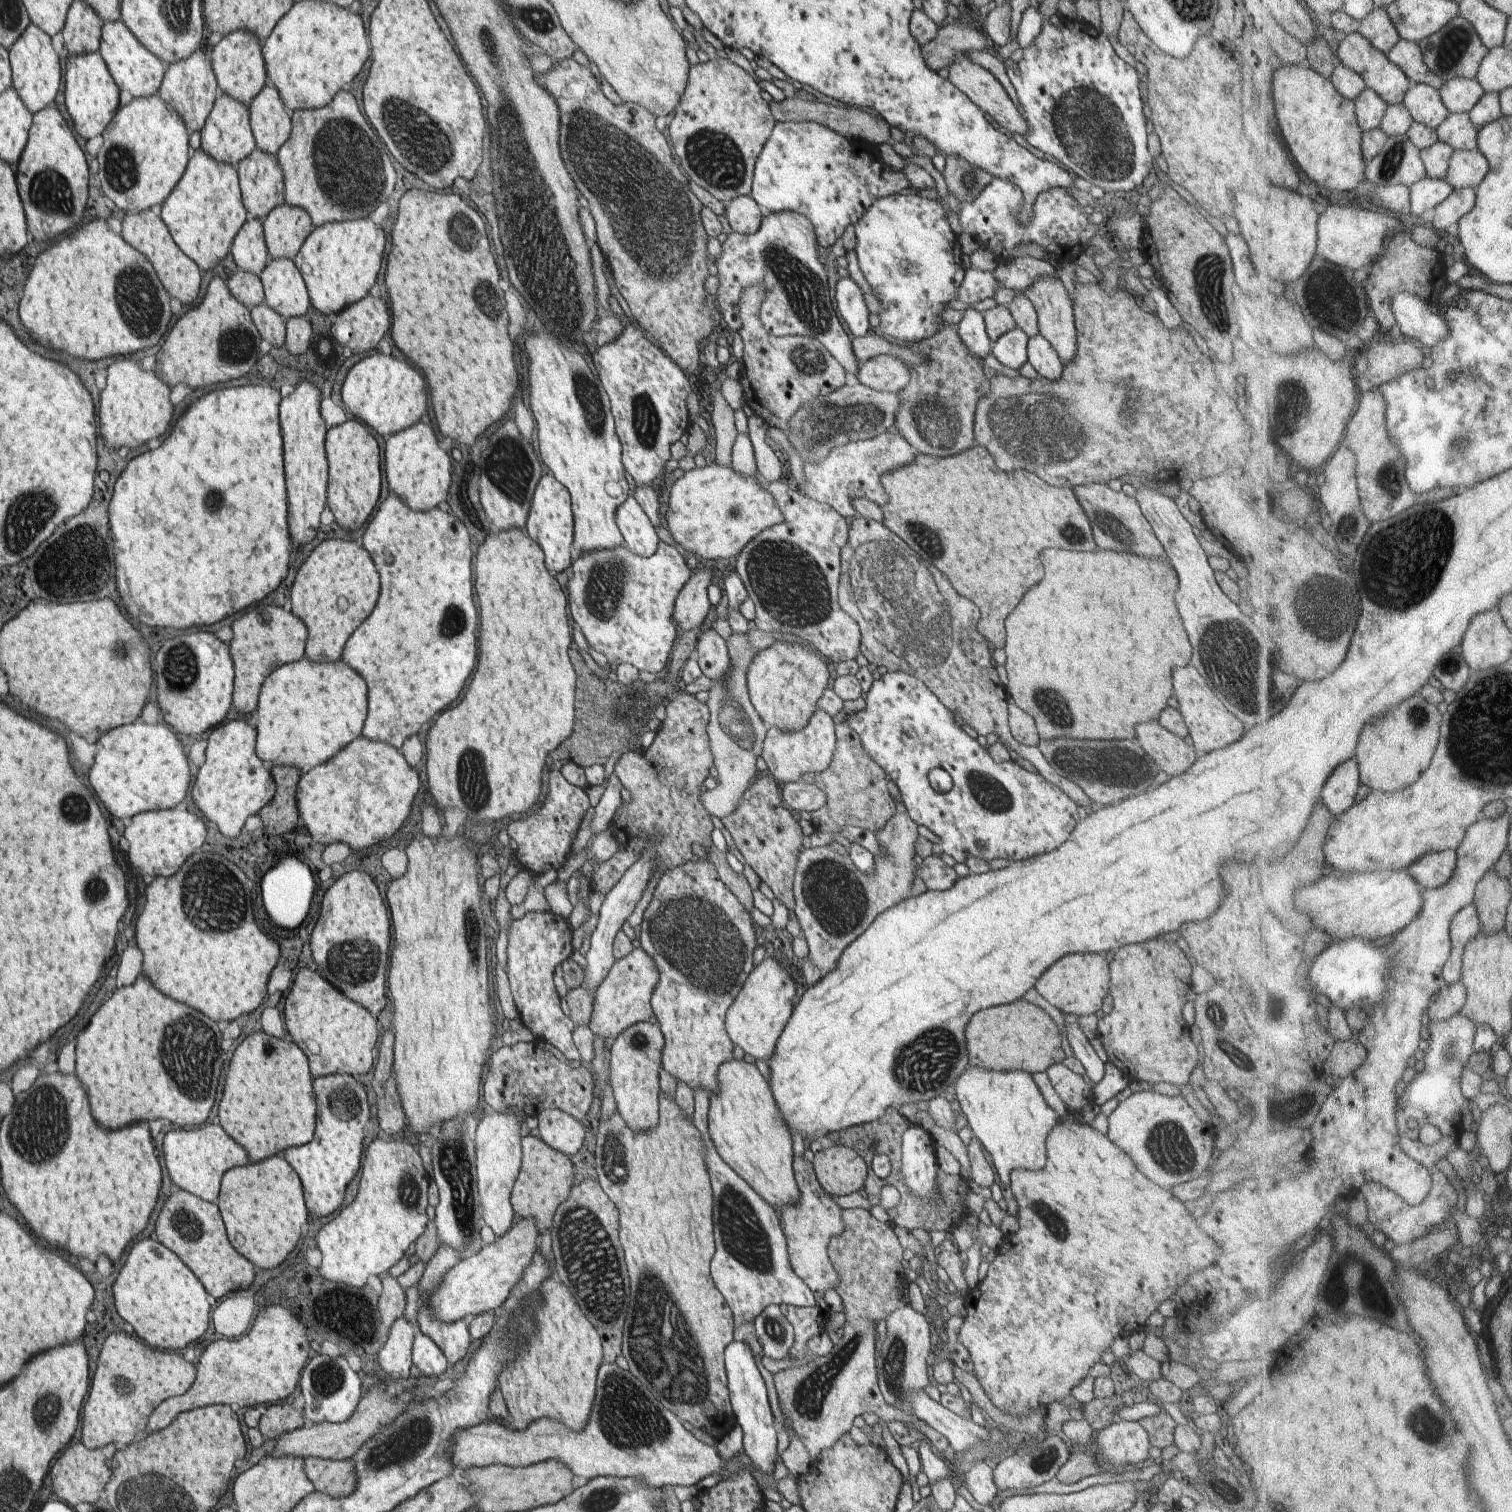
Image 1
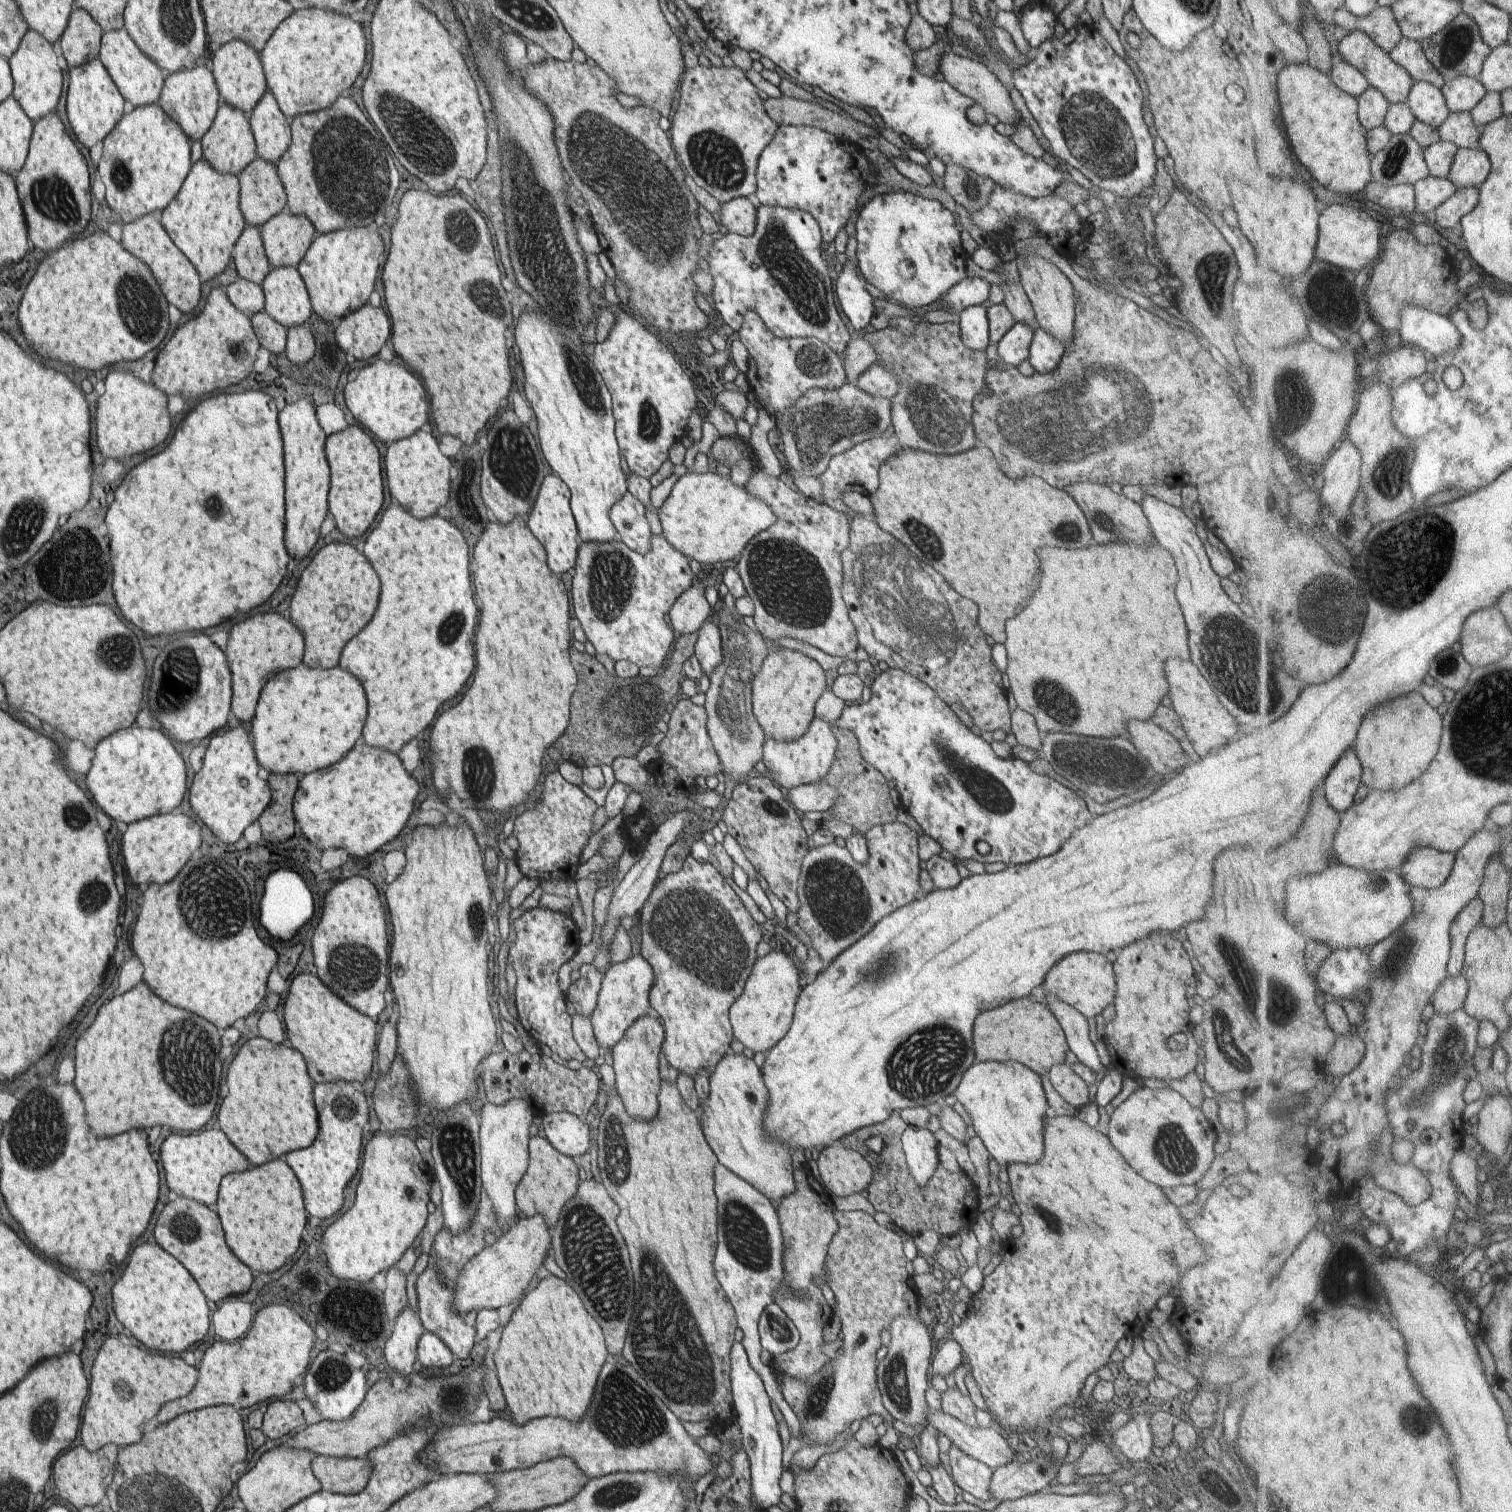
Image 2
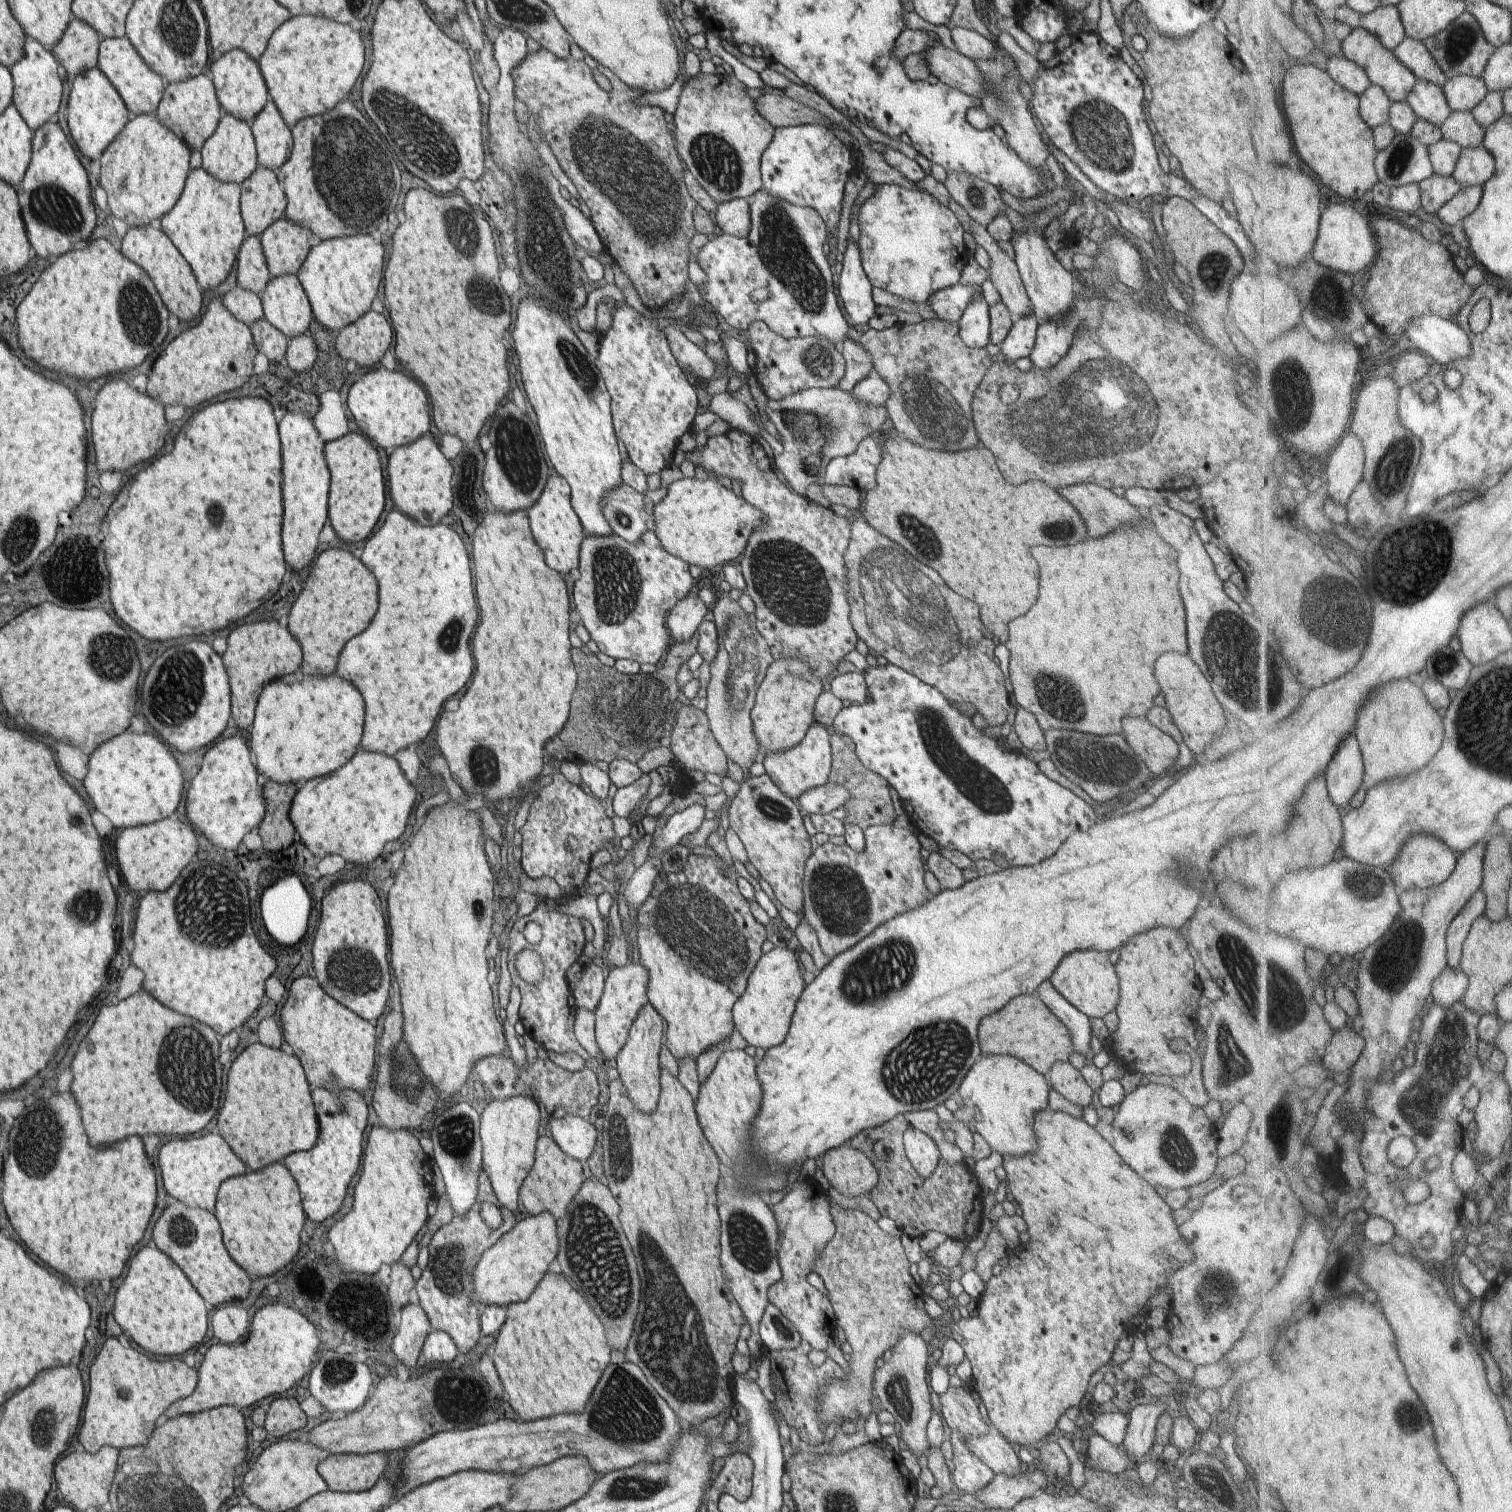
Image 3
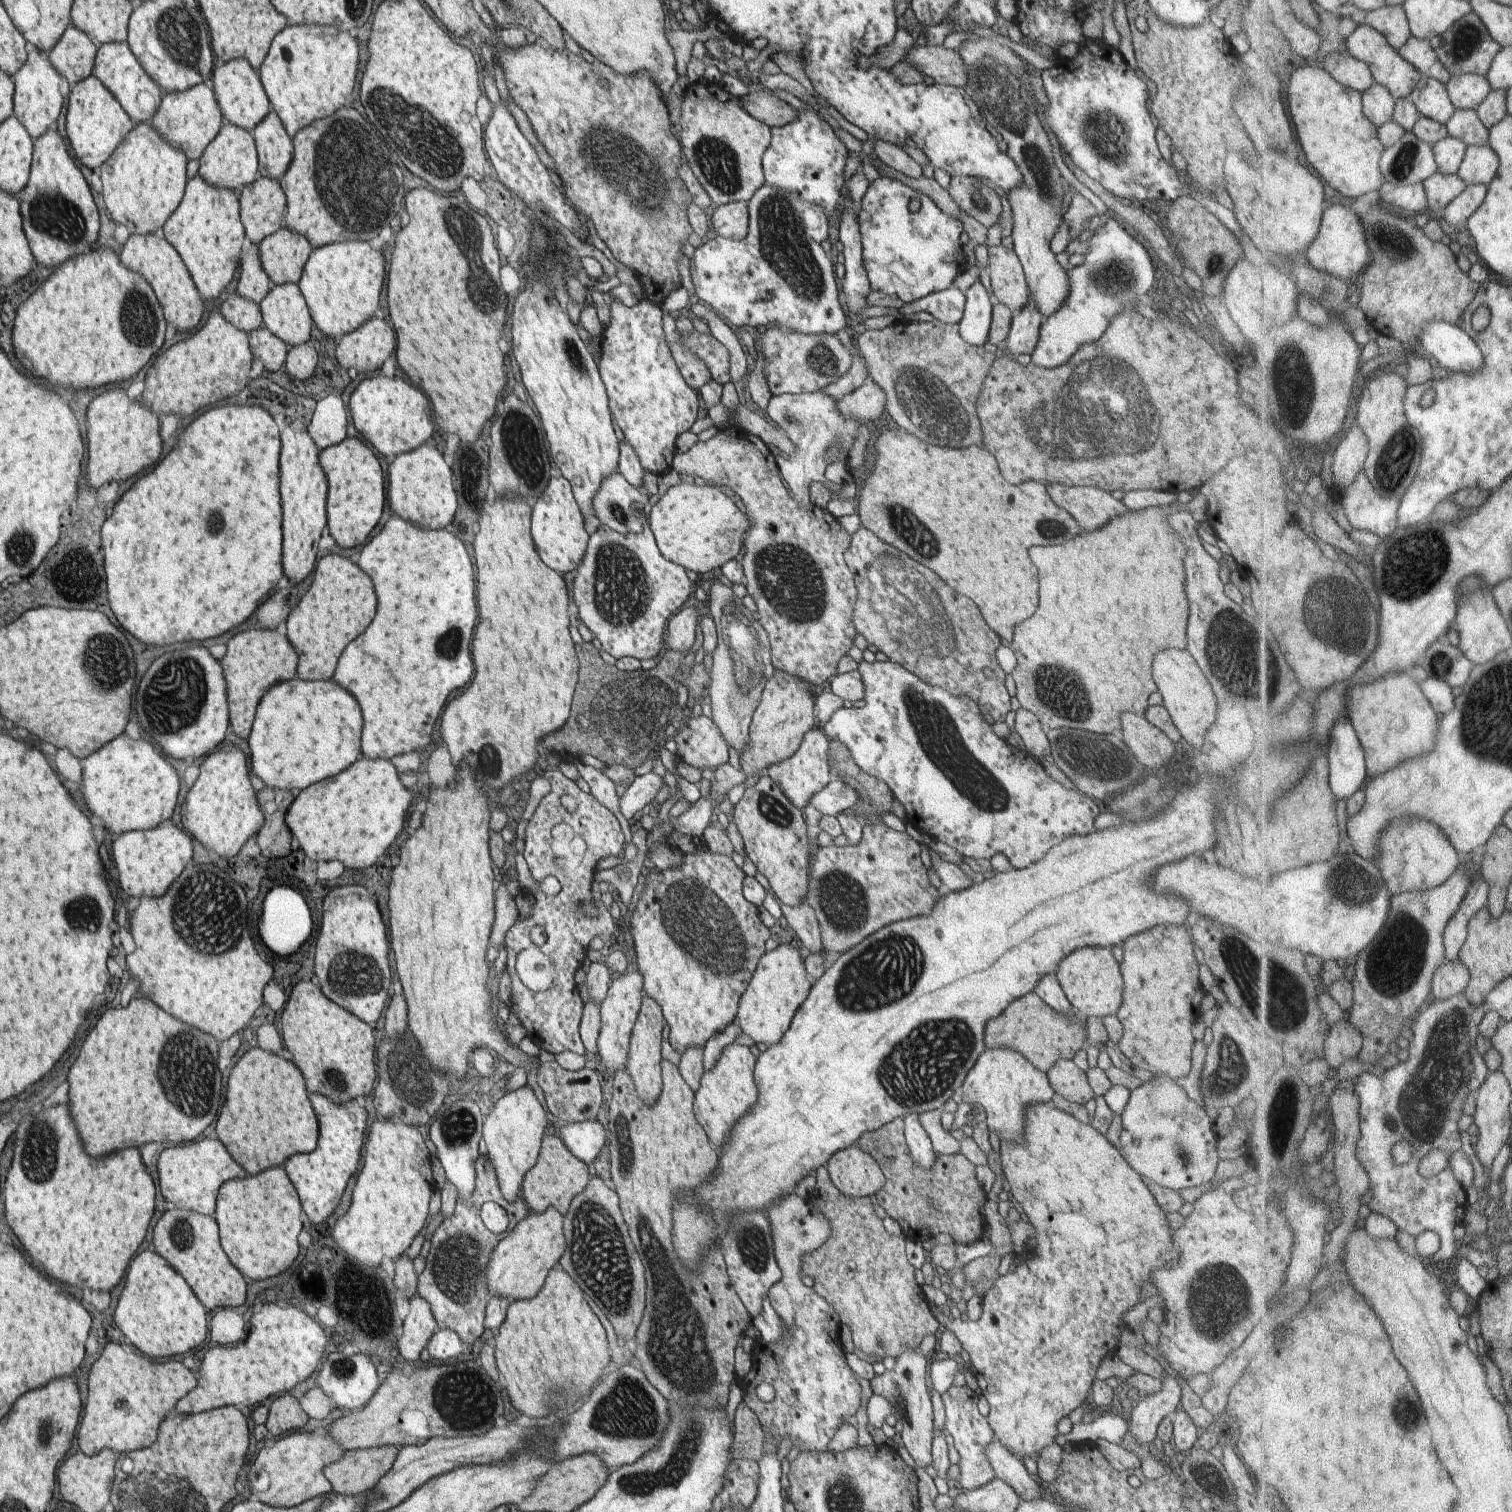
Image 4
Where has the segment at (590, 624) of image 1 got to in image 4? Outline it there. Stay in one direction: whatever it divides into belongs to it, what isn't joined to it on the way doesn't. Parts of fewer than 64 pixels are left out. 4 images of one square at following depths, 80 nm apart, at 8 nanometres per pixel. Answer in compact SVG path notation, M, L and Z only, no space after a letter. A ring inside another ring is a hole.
M644 523L643 531L629 534L621 534L611 530L608 526L600 525L598 530L589 536L586 552L584 553L581 563L577 566L576 571L574 590L572 590L572 592L574 592L574 600L579 610L580 620L591 630L594 638L600 641L601 649L615 660L623 657L633 657L638 661L642 661L643 659L654 659L654 657L659 654L662 644L665 644L664 633L667 631L669 619L682 609L683 604L690 596L691 582L686 575L686 570L682 566L669 562L660 553L649 525Z

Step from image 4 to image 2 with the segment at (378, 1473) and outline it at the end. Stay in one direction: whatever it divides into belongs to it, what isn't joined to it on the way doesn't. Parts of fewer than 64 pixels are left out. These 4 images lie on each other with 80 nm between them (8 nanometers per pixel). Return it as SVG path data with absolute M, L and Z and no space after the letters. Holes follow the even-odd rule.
M316 1455L312 1467L323 1483L322 1490L345 1495L366 1489L373 1471L373 1464L366 1457Z

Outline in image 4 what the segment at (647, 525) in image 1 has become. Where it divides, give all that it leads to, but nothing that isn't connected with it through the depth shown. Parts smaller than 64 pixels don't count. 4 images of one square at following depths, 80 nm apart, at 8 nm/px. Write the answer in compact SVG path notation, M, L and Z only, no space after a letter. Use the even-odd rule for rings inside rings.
M616 470L600 484L592 506L601 525L629 534L643 531L645 522L639 507L645 502L645 493L631 486Z

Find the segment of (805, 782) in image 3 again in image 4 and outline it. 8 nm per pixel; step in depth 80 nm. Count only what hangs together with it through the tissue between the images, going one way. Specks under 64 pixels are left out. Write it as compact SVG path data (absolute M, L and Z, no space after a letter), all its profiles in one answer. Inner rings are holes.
M814 727L808 730L795 754L792 754L784 762L776 762L767 767L766 774L782 790L782 793L800 811L807 808L810 798L818 790L825 788L832 780L829 767L829 742L822 727Z

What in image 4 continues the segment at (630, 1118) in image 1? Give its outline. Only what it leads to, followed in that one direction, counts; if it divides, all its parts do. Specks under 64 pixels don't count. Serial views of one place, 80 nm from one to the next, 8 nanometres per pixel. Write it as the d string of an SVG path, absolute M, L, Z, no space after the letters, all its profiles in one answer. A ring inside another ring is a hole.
M645 994L641 1002L641 1009L637 1014L633 1031L631 1032L631 1039L629 1040L629 1055L626 1062L626 1071L629 1072L633 1084L637 1088L636 1094L647 1105L654 1104L663 1089L661 1062L664 1058L661 1055L661 1044L664 1038L662 1036L662 1032L664 1032L664 1019L661 1006L652 997Z

